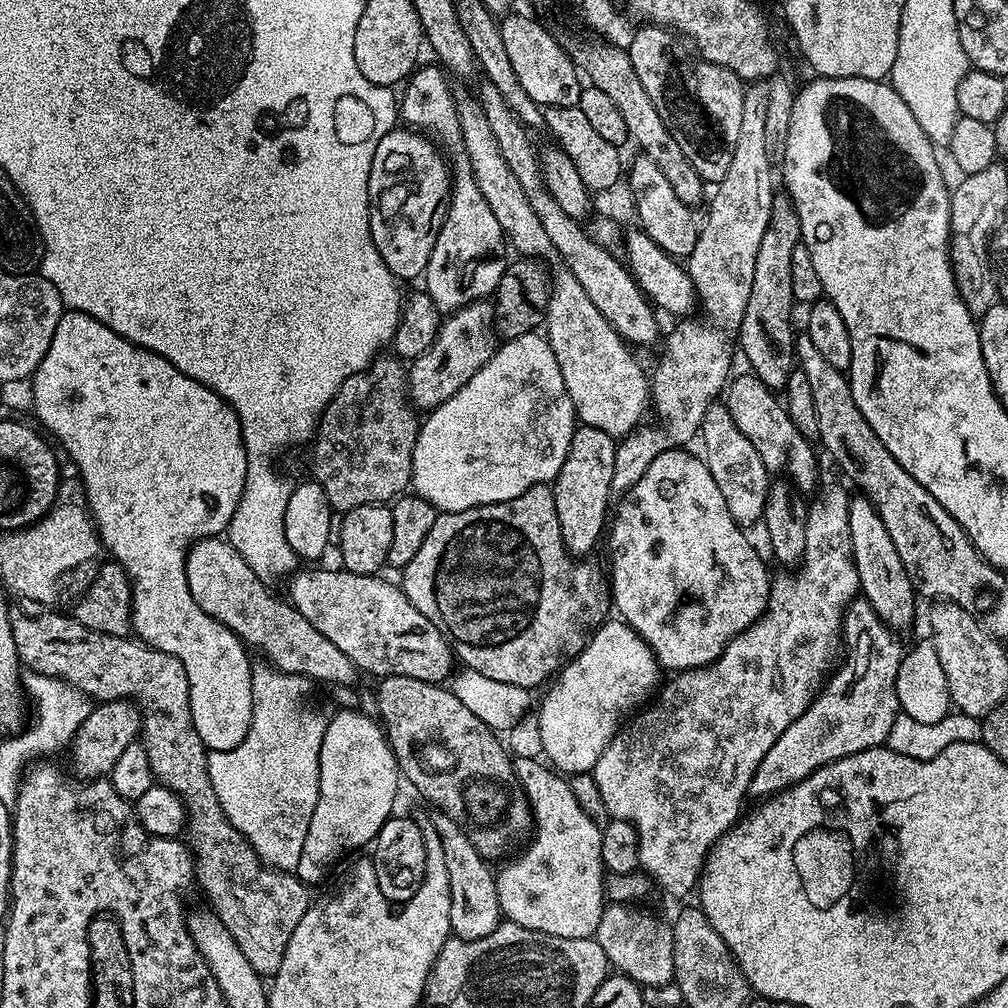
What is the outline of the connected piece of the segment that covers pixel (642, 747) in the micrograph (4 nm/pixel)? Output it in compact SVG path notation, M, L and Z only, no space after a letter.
M828 488L824 493L822 492L815 497L816 501L811 501L808 510L806 550L804 551L804 559L798 568L800 580L796 576L775 577L772 580L772 588L768 592L767 610L747 630L732 639L713 664L708 664L705 668L692 668L688 672L675 673L671 677L672 681L665 688L663 685L659 689L655 699L643 711L631 717L630 723L632 725L629 728L628 725L621 727L615 738L608 743L602 758L598 758L598 762L590 773L590 779L596 783L596 792L600 795L605 810L609 812L607 815L613 820L630 822L636 828L640 839L640 868L651 877L653 885L659 890L661 888L668 896L684 896L691 888L693 891L699 885L700 873L704 870L704 860L708 857L708 851L718 843L721 836L733 824L741 819L740 803L748 796L748 787L752 781L754 770L758 770L758 762L762 762L762 758L766 758L766 750L770 750L770 746L774 746L774 742L778 742L782 730L786 730L786 726L790 726L790 722L794 722L794 718L801 716L806 710L806 706L810 706L810 702L820 691L821 684L829 675L830 669L841 651L844 612L851 606L852 601L857 599L860 592L860 579L850 546L849 493L844 493L840 488Z

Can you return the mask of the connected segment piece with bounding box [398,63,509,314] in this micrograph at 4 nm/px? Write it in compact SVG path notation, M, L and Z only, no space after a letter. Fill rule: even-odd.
M432 64L425 68L417 67L408 76L403 85L404 93L401 91L398 96L398 116L407 127L427 136L450 157L452 194L448 213L438 230L434 250L430 250L430 262L426 262L422 277L423 291L434 298L434 306L438 306L440 313L447 314L483 301L495 293L499 280L509 266L509 249L502 226L498 226L494 210L486 206L486 198L482 198L478 182L474 182L468 155L464 153L454 88L448 85L449 77L445 69Z

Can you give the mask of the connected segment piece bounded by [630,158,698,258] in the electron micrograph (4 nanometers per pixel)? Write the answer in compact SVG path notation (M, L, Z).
M646 158L639 159L632 164L632 181L630 181L632 191L639 194L635 197L639 227L673 258L687 258L694 250L698 231L698 220L696 224L695 218L692 217L693 209L684 204L682 198L674 194L674 190L670 190L670 182L666 182L666 178L658 170L658 166L654 166L654 162Z

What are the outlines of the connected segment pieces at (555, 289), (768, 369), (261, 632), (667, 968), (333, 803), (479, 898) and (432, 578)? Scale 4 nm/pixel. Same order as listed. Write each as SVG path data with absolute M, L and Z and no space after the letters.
M563 266L552 268L550 281L551 288L542 328L558 360L558 367L562 372L566 391L576 411L577 421L586 426L594 426L594 430L604 430L613 438L628 436L635 428L640 427L642 421L647 417L644 415L649 415L650 412L650 380L646 375L646 368L644 372L643 366L632 357L633 349L617 334L614 326L610 326L610 322L602 318L602 310L598 310L598 306L590 302L586 290L582 290L578 278L574 278L569 268Z
M780 190L772 197L772 209L770 210L770 222L766 226L766 234L762 234L762 242L758 242L758 258L754 262L754 282L750 286L750 298L746 298L746 314L742 314L742 322L738 329L738 337L740 336L740 344L738 340L738 348L744 351L744 356L748 359L751 375L757 376L769 390L783 389L784 383L788 380L788 373L793 371L796 364L796 336L792 332L792 308L794 309L794 301L792 299L792 287L790 286L790 257L794 254L794 250L801 247L800 239L800 223L798 222L798 214L796 209L792 207L792 200L788 197L787 191Z
M227 539L199 540L189 548L186 582L190 586L190 594L194 594L194 602L202 606L206 615L222 622L245 645L264 652L268 659L265 661L271 667L339 687L351 687L360 678L356 664L330 638L315 630L289 601L279 600L268 593L269 585L256 576L254 570L250 570L246 558L242 558L242 554L238 554Z
M609 903L605 907L602 918L598 922L598 930L595 939L606 950L606 958L609 965L617 973L629 976L635 984L647 988L657 988L663 984L670 984L674 981L674 934L671 923L666 919L659 920L652 912L643 912L642 907L633 906L631 903L615 904Z
M340 710L333 720L326 724L323 748L320 751L320 793L318 806L314 806L314 818L310 818L310 830L306 830L306 843L302 845L302 858L294 875L305 886L320 884L328 876L328 871L343 858L347 852L360 848L363 844L371 845L384 823L393 815L392 807L396 804L396 791L402 785L400 767L388 745L384 729L375 719L371 720L361 710Z
M433 811L430 816L438 838L442 838L442 850L446 850L446 866L450 870L450 926L455 935L464 940L482 938L493 932L502 923L502 913L498 902L496 877L489 861L470 842L464 828L454 818L444 812Z
M540 484L509 501L478 505L460 513L440 512L430 534L426 534L426 542L422 542L418 554L414 554L414 558L410 558L408 565L402 569L402 587L406 598L410 598L415 608L422 610L422 614L426 614L430 622L434 622L447 633L454 645L455 659L459 663L461 660L465 669L486 674L486 678L494 678L494 682L506 682L510 686L535 690L543 680L551 681L564 665L574 659L588 645L592 633L609 619L610 588L606 583L605 573L603 576L594 565L587 564L588 562L587 559L570 554L564 547L564 539L560 537L558 526L558 510L554 510L552 489L548 484Z

